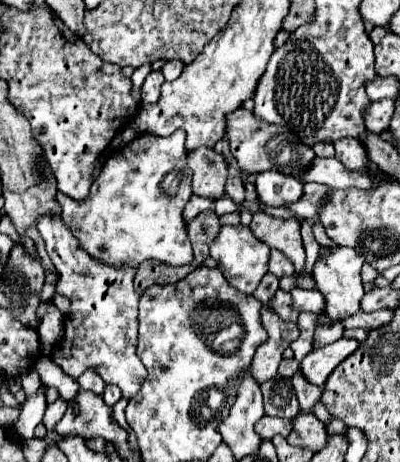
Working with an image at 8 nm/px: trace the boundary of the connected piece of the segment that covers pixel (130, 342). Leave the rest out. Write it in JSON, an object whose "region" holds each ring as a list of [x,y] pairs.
{"region":[[[40,218],[38,232],[46,242],[52,264],[60,272],[56,292],[72,302],[64,320],[64,338],[52,354],[54,362],[72,378],[94,368],[106,384],[116,384],[120,388],[122,397],[134,397],[147,376],[147,369],[136,354],[140,302],[140,296],[132,286],[136,270],[132,266],[104,264],[102,260],[88,256],[60,218]]]}

